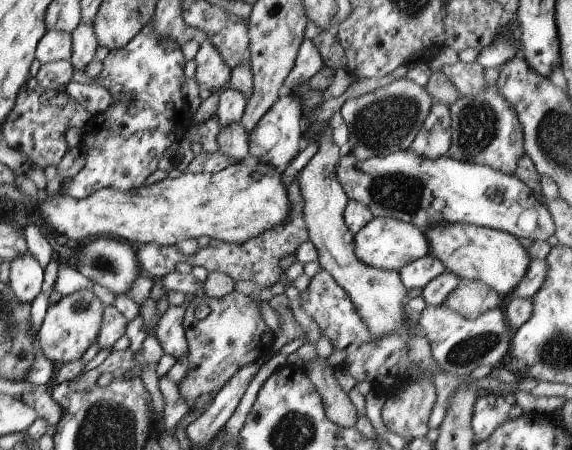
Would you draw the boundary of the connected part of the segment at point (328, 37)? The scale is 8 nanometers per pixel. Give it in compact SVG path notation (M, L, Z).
M307 19L303 38L313 41L312 43L318 50L318 54L320 54L320 59L324 62L323 65L335 71L345 66L346 58L344 57L343 49L333 31L323 31Z

